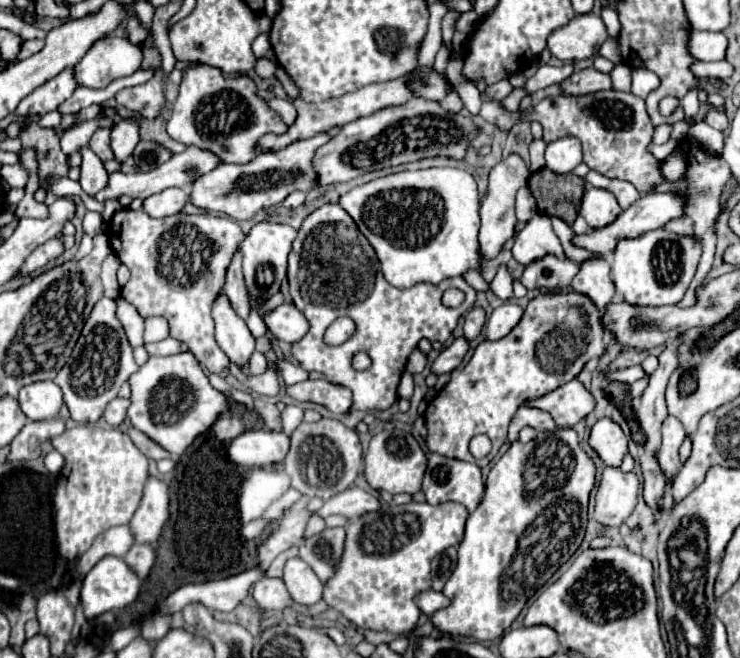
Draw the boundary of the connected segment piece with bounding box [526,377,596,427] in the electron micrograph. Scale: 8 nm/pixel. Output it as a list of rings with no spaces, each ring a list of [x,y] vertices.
[[[576,377],[562,387],[550,391],[548,395],[526,403],[548,411],[558,427],[574,427],[580,419],[584,419],[594,407],[594,395],[584,387],[584,383]]]

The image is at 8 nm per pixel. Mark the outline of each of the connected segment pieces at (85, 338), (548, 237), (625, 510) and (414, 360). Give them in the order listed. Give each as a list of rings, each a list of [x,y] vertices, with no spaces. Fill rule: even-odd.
[[[102,297],[92,309],[68,363],[60,369],[54,383],[62,389],[64,403],[76,423],[98,423],[104,415],[104,407],[118,397],[120,385],[138,369],[126,333],[116,319],[116,301]]]
[[[536,213],[526,223],[526,227],[516,235],[512,255],[518,263],[528,265],[530,261],[534,261],[546,253],[554,253],[558,257],[564,257],[562,247],[560,247],[560,239],[556,239],[550,217]]]
[[[606,467],[596,493],[594,517],[604,525],[620,527],[636,507],[638,487],[636,473],[622,473],[618,467]]]
[[[414,349],[412,355],[408,357],[406,371],[410,371],[410,373],[422,373],[426,369],[426,363],[428,363],[428,355],[422,353],[420,349]]]

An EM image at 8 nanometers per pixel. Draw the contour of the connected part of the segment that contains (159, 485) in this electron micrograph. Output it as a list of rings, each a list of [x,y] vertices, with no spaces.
[[[148,477],[140,507],[136,509],[130,527],[136,543],[156,543],[164,523],[168,521],[168,483],[158,477]]]

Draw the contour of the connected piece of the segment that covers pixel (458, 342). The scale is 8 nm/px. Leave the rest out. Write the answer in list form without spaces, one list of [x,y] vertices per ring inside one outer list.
[[[464,337],[454,339],[454,343],[450,347],[446,347],[438,355],[438,359],[432,363],[432,373],[442,375],[442,373],[454,371],[460,365],[460,361],[464,359],[464,355],[466,355],[468,349],[470,349],[470,341],[468,339],[464,339]]]

